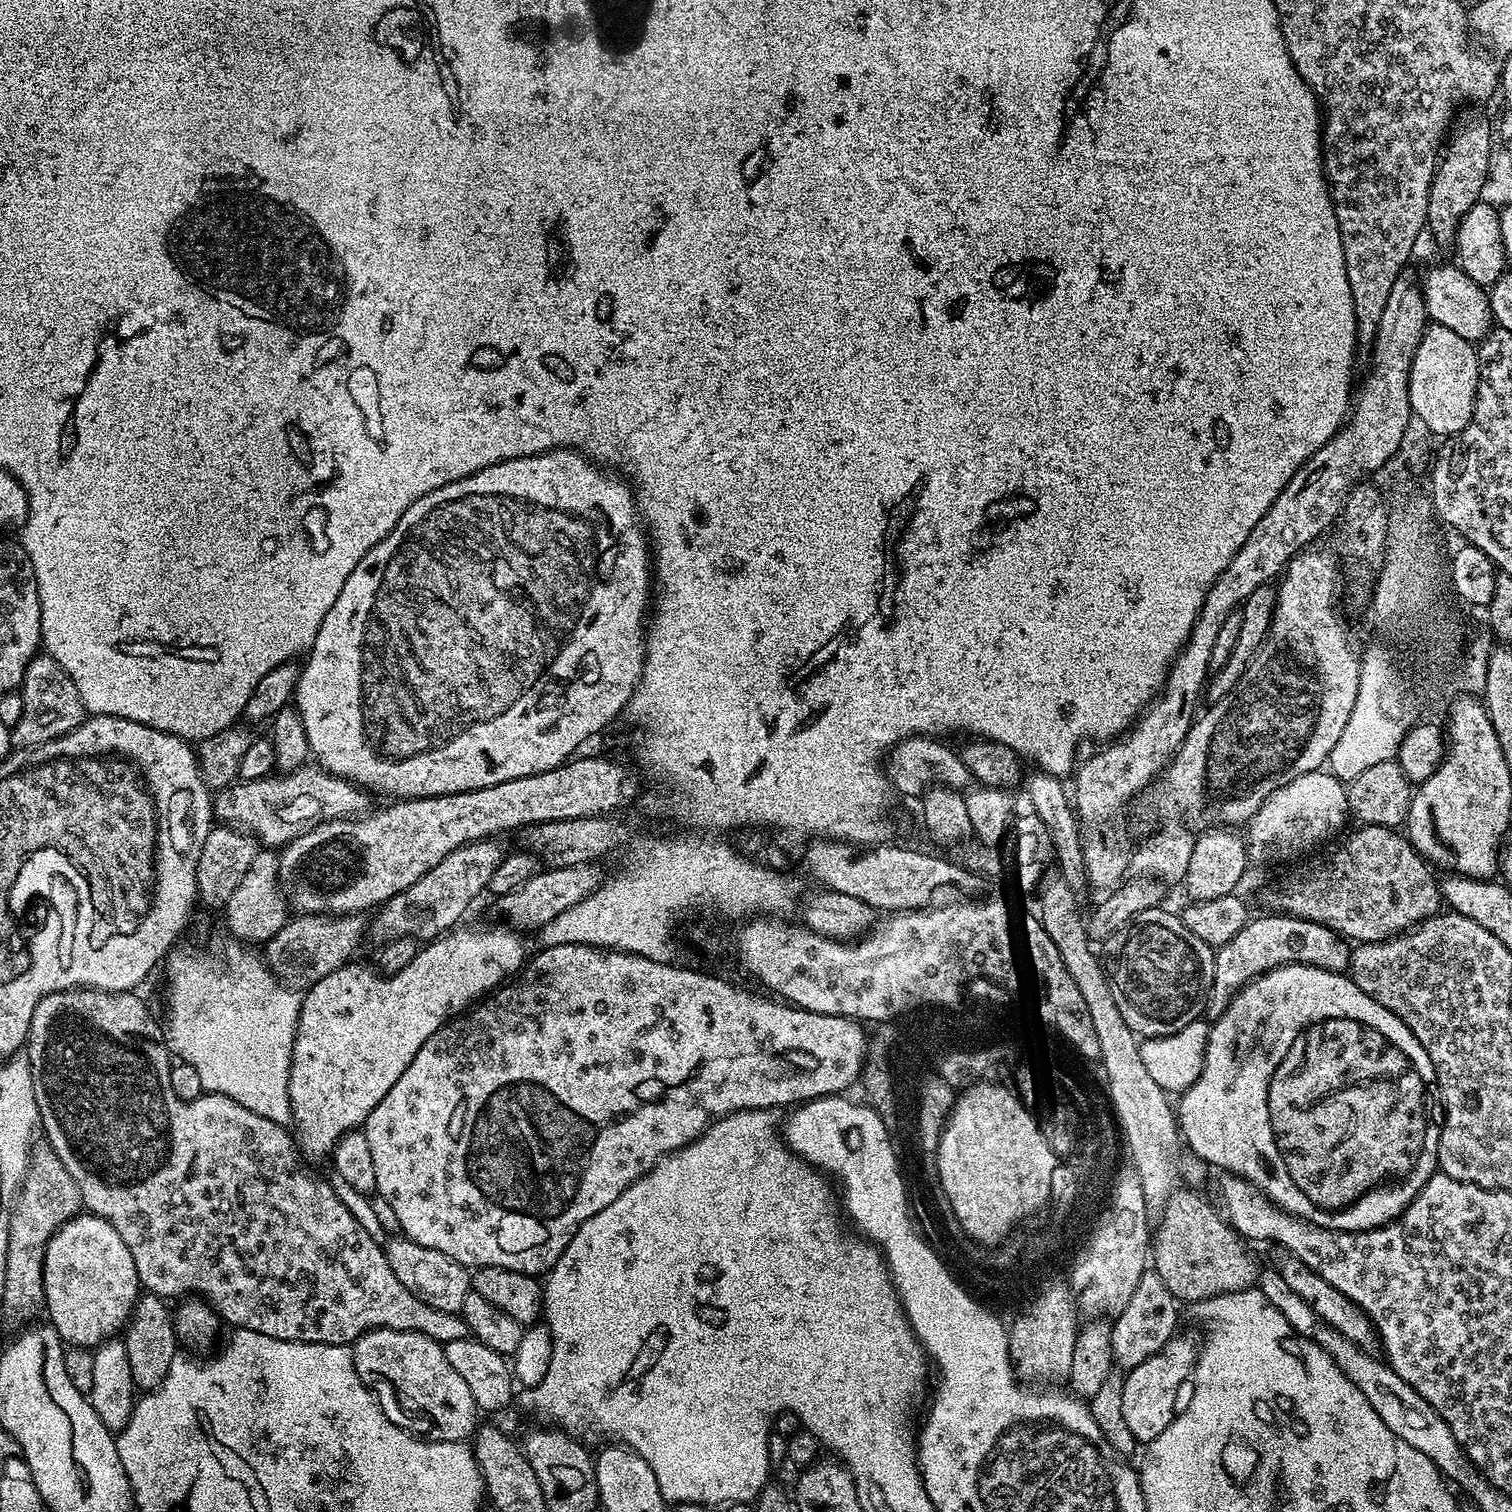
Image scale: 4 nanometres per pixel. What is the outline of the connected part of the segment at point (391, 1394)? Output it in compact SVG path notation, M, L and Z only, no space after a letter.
M375 1328L356 1339L351 1350L358 1378L376 1395L390 1422L425 1440L464 1442L475 1433L478 1409L474 1394L446 1362L444 1345L426 1338L424 1332Z

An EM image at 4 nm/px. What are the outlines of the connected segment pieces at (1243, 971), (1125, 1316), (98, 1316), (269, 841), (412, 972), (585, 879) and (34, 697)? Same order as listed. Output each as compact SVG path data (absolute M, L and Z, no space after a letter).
M1253 915L1248 924L1242 926L1242 930L1238 930L1234 938L1230 938L1230 942L1216 949L1214 986L1206 1013L1209 1021L1215 1022L1228 1009L1232 997L1244 985L1263 972L1269 972L1271 968L1279 968L1281 964L1309 964L1331 972L1344 972L1351 965L1352 948L1340 933L1313 920L1303 920L1300 916L1275 915Z
M1145 1270L1142 1278L1138 1278L1138 1286L1135 1287L1130 1302L1126 1302L1123 1310L1111 1321L1113 1361L1121 1369L1127 1370L1158 1354L1158 1350L1162 1350L1162 1346L1166 1346L1166 1342L1177 1335L1176 1307L1178 1301L1170 1294L1170 1290L1166 1290L1166 1282L1162 1282L1156 1271Z
M77 1214L72 1219L60 1225L59 1230L52 1235L50 1242L46 1246L46 1254L44 1255L44 1303L43 1307L48 1308L48 1316L50 1326L58 1335L65 1345L74 1348L91 1348L95 1349L97 1344L115 1337L127 1325L132 1318L132 1307L136 1305L136 1301L140 1299L142 1289L140 1287L140 1279L138 1278L138 1270L134 1266L134 1257L130 1254L130 1246L126 1246L126 1242L122 1242L122 1237L118 1234L118 1230L114 1230L114 1226L110 1226L110 1222L106 1222L106 1218L94 1216L91 1214Z
M307 764L293 772L270 775L262 779L239 781L221 789L213 797L213 815L225 825L248 831L265 847L282 848L296 837L308 833L316 825L326 821L354 818L363 815L371 807L369 793L341 776L330 775L316 764Z
M457 926L443 936L425 943L420 953L398 974L386 976L375 967L349 962L334 974L326 974L303 993L300 1002L300 1025L294 1038L290 1066L290 1106L298 1147L305 1157L327 1157L348 1132L355 1132L364 1119L386 1098L390 1086L402 1078L414 1054L422 1050L426 1038L469 1006L489 995L526 963L524 940L519 931L504 928L464 928Z
M593 862L591 864L575 864L565 868L552 866L549 867L549 872L540 870L524 885L499 897L495 901L496 908L509 920L505 921L513 929L533 928L533 930L539 930L554 918L558 918L558 914L570 910L570 906L578 906L578 902L590 898L590 894L594 894L600 888L602 883L600 867L599 863Z
M37 654L33 658L19 691L23 702L22 718L18 718L18 722L10 730L10 744L13 749L33 748L56 736L65 736L67 732L74 731L86 718L78 686L74 686L70 674L66 674L66 670L58 666L53 656Z

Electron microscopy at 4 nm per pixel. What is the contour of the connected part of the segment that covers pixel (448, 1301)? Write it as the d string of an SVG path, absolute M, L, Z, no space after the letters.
M403 1234L393 1235L383 1245L383 1249L390 1262L390 1270L394 1270L398 1282L402 1282L406 1290L410 1290L415 1296L422 1298L422 1302L438 1310L459 1313L463 1309L468 1293L472 1291L472 1278L469 1269L463 1264L454 1262L454 1258L442 1254L442 1250L418 1246L418 1242L409 1240Z

